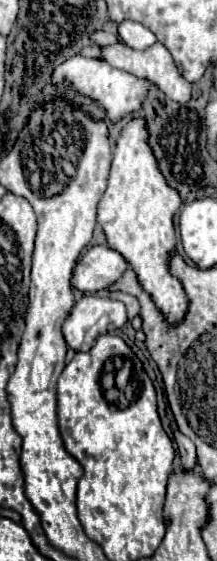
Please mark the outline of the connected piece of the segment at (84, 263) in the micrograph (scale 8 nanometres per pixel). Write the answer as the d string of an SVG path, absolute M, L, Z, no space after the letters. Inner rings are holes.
M91 246L75 264L71 286L81 292L101 292L117 282L127 268L123 256L107 246Z

